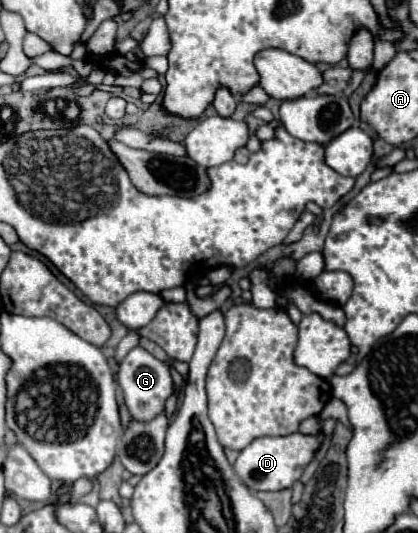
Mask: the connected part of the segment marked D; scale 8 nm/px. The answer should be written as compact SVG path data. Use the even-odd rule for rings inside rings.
M293 432L289 436L257 438L247 448L243 448L243 452L239 452L239 458L235 462L235 472L243 480L243 484L247 484L247 488L253 492L289 488L289 486L293 486L293 482L297 482L301 478L303 466L307 466L315 458L323 440L325 440L323 432L313 434L313 436Z

